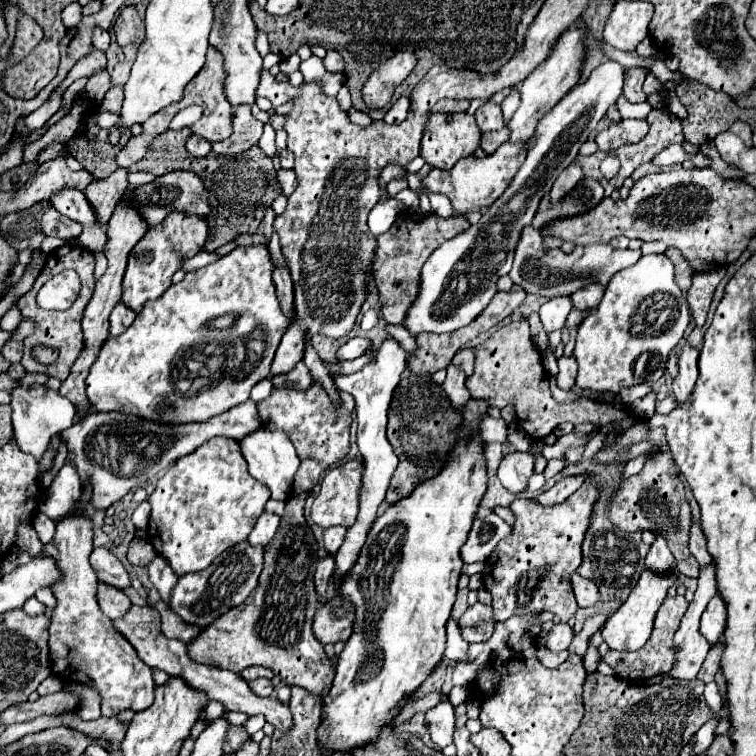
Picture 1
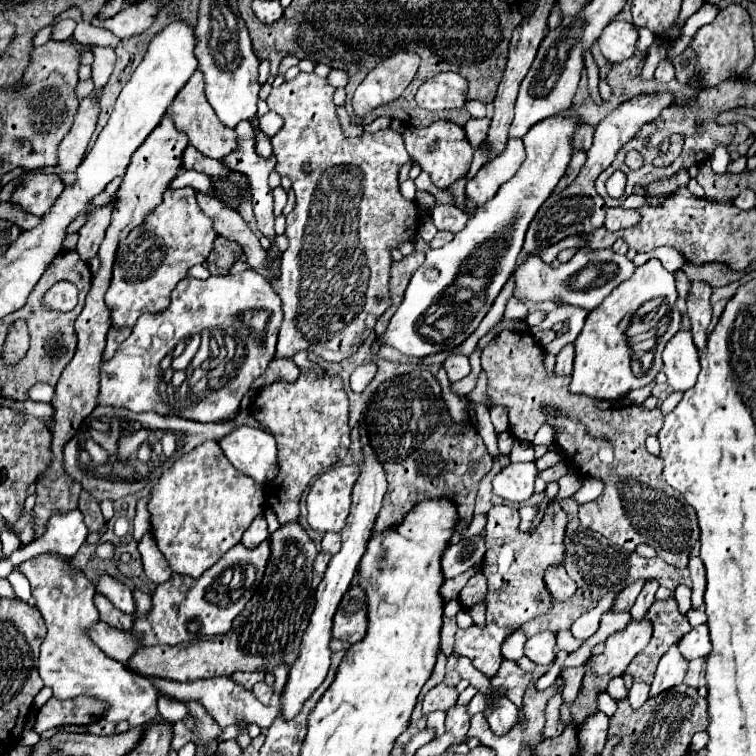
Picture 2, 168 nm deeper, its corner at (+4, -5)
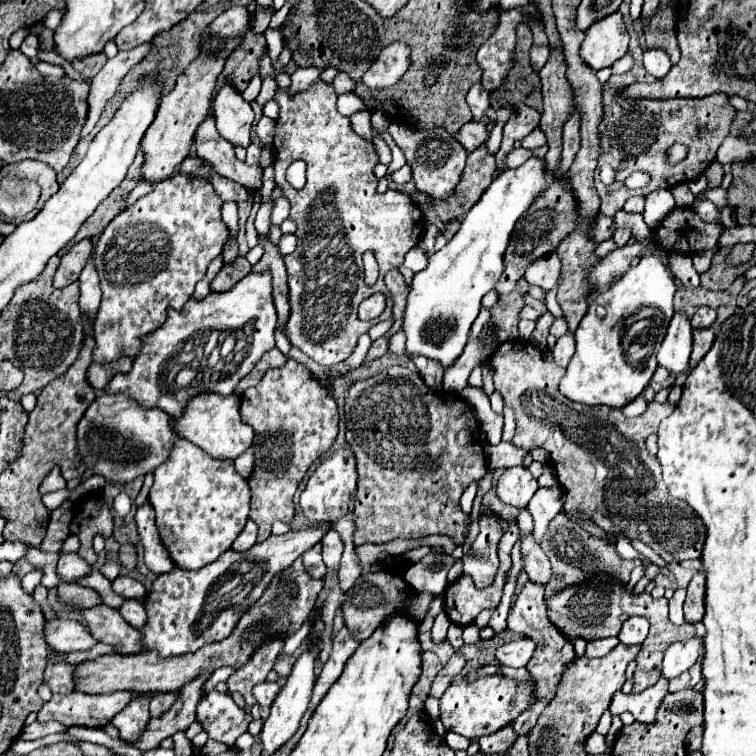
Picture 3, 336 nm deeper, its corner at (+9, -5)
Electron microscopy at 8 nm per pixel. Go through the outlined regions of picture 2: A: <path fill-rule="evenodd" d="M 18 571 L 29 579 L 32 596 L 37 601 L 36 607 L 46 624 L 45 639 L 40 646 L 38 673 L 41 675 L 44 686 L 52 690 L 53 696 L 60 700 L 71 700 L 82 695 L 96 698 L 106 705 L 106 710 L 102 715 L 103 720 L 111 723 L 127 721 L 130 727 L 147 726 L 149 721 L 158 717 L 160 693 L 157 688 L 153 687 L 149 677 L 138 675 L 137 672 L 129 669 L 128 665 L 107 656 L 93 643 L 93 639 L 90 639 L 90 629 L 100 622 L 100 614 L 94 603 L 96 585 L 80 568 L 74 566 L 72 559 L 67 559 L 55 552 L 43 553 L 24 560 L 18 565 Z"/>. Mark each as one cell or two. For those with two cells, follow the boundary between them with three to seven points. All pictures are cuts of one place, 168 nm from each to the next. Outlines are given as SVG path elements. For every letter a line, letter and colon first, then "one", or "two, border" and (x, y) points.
A: one

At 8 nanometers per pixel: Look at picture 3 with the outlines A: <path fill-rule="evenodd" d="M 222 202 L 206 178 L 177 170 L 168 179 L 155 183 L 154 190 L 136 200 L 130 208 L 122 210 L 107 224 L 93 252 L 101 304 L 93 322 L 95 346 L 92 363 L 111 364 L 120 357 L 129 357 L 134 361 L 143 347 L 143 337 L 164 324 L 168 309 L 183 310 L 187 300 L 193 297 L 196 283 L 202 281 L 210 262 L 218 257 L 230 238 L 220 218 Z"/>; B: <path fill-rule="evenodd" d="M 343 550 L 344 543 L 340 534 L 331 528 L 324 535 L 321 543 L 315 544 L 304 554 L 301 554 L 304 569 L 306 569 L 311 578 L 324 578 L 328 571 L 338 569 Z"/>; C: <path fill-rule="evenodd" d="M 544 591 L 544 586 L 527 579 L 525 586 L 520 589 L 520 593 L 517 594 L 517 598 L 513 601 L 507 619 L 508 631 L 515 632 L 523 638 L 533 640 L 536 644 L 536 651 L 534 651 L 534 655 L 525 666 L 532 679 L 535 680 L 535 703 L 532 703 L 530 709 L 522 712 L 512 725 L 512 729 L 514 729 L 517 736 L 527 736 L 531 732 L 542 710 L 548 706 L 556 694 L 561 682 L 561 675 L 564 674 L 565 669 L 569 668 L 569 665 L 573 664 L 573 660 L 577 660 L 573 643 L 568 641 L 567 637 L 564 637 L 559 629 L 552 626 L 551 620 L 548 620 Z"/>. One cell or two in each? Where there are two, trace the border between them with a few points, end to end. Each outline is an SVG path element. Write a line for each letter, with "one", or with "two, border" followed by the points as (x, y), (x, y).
A: one
B: two, border (321, 543), (321, 558), (328, 570)
C: one

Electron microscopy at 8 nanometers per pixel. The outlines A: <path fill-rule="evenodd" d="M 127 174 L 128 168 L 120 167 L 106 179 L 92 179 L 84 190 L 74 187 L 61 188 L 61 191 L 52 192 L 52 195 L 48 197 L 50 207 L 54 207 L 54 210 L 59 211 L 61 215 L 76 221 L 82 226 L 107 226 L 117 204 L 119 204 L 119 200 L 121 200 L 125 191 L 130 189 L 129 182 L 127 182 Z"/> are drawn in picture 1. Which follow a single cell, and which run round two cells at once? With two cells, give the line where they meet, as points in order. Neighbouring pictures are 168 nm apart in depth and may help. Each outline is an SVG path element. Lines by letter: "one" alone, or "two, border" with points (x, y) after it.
A: two, border (84, 190), (86, 201), (92, 208), (98, 224)

